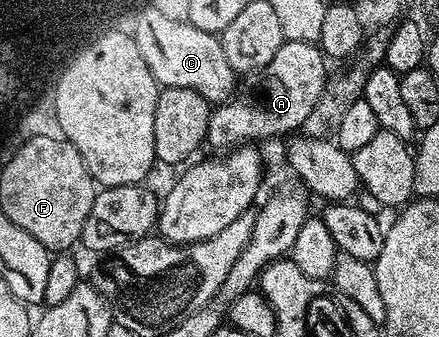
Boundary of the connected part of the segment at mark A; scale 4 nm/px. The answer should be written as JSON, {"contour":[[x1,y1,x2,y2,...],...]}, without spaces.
{"contour":[[286,40,277,49,277,57,258,72,256,79,259,80,248,91,240,90,212,110,206,146,215,150,212,152,226,153,259,141,255,139,275,139,278,135,298,132,325,89,329,78,327,66,329,60,316,44]]}

